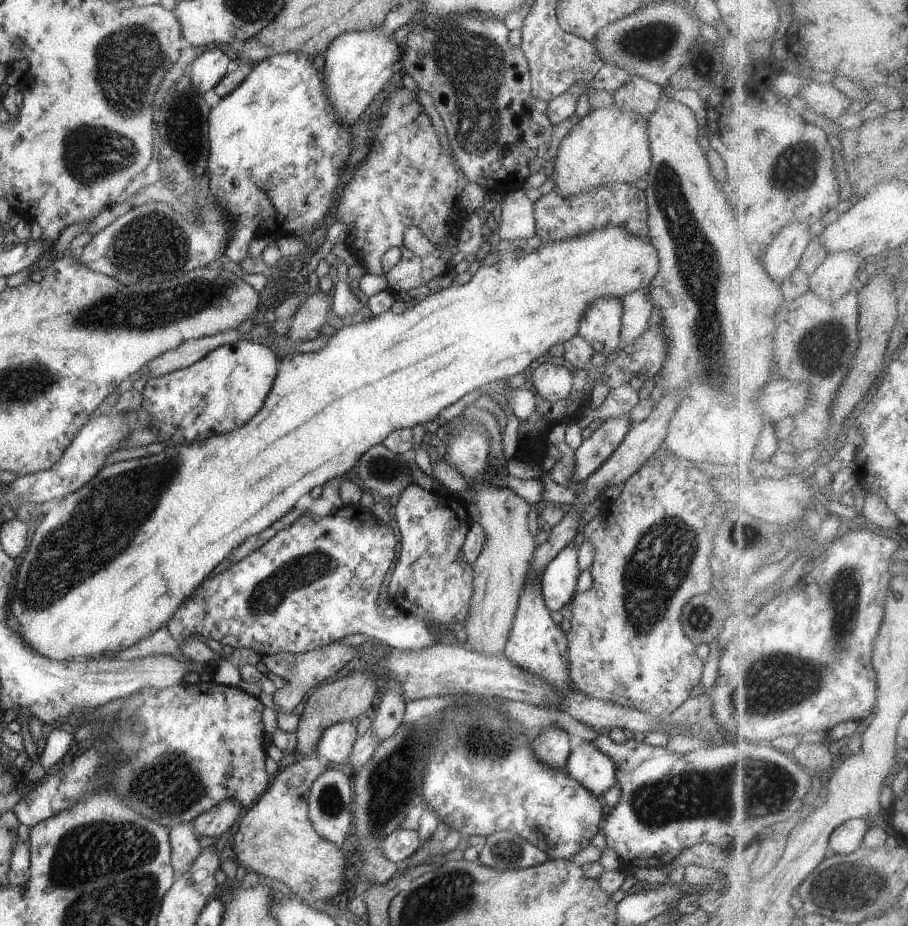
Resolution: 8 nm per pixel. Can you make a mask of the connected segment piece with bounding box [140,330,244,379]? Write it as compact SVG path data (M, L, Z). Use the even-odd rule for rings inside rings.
M226 330L226 332L220 332L213 336L191 339L176 349L172 349L162 354L159 358L152 360L150 364L140 370L140 373L148 376L148 379L162 378L162 376L166 376L170 372L176 372L176 370L192 366L192 364L210 354L212 350L220 348L220 346L240 341L243 338L243 334L239 331Z

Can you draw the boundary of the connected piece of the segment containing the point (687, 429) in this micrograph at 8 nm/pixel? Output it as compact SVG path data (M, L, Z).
M668 101L662 108L657 108L647 119L647 131L648 131L648 140L649 140L649 149L650 154L652 155L652 162L651 167L647 171L644 176L644 179L647 182L647 189L645 190L647 196L647 205L648 205L648 234L646 238L656 247L659 256L659 269L656 273L656 276L652 279L652 282L649 284L649 301L653 304L653 308L655 310L660 310L662 313L662 322L661 322L661 330L665 334L665 338L667 339L667 355L665 356L664 362L661 364L660 370L655 374L655 376L650 380L649 385L651 386L658 386L658 388L662 388L663 396L670 395L675 391L679 391L681 402L678 406L676 406L675 413L672 414L671 418L669 419L669 425L667 428L667 435L664 439L664 447L668 450L668 452L672 453L673 455L678 456L678 458L690 461L691 463L701 464L703 467L711 468L715 471L720 470L728 470L731 464L752 464L752 460L754 460L754 452L756 452L756 448L759 448L760 436L763 436L762 432L765 429L765 426L768 422L774 422L772 418L768 418L767 414L763 411L763 408L758 406L758 402L760 400L761 394L764 392L764 388L772 381L772 378L776 379L776 376L779 377L779 362L777 361L777 344L776 344L776 335L779 329L778 324L778 313L779 310L782 308L784 299L784 292L782 292L782 286L779 282L776 282L772 275L768 272L767 266L764 266L765 261L764 259L760 260L756 253L750 248L750 242L746 240L746 236L744 236L744 240L738 240L738 236L732 236L732 210L724 210L724 198L722 198L722 192L716 188L716 180L714 180L714 176L710 174L710 166L708 166L708 148L705 146L703 140L703 131L698 128L698 124L696 123L696 118L694 117L694 113L692 109L690 109L687 105L683 103L679 103L678 101Z

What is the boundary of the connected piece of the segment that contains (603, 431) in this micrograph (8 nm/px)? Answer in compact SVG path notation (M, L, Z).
M624 417L607 418L588 439L574 451L574 471L572 480L583 483L603 462L611 457L616 447L629 432L631 422Z

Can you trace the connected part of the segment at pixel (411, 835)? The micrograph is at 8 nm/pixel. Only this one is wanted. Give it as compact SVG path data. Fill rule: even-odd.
M396 828L392 834L388 834L380 844L380 850L388 861L399 865L403 865L408 858L412 857L418 848L420 848L418 832L401 828Z

